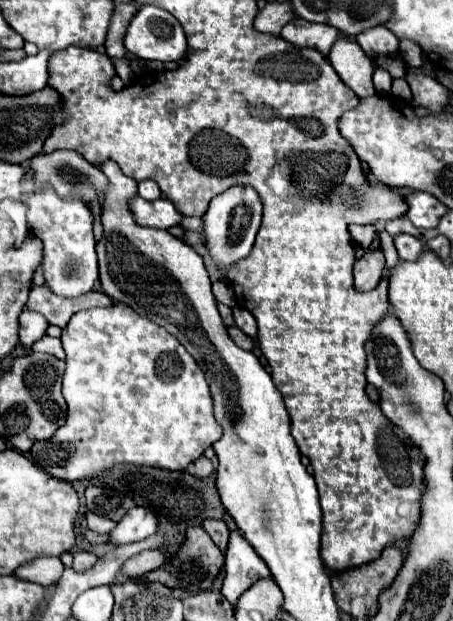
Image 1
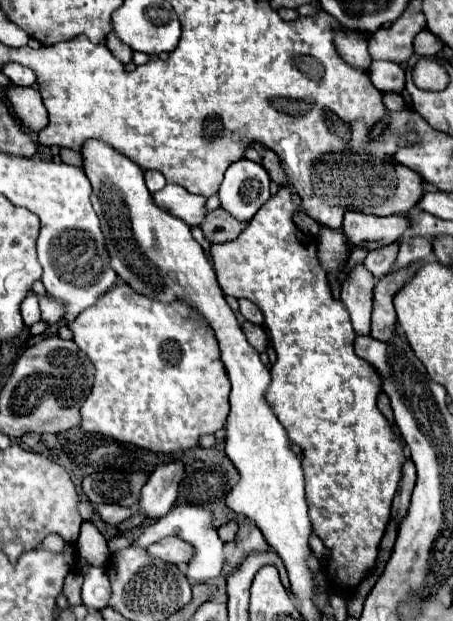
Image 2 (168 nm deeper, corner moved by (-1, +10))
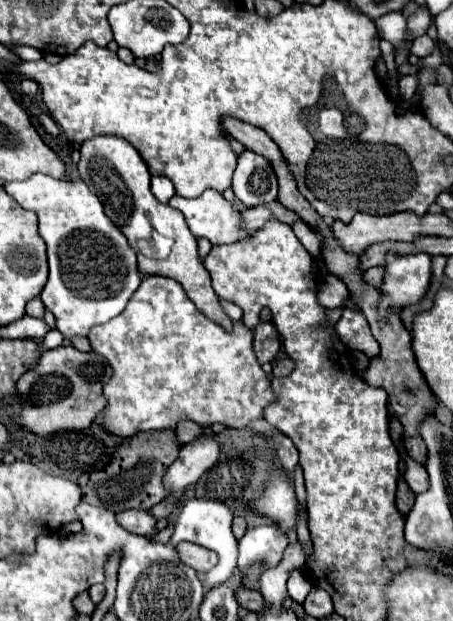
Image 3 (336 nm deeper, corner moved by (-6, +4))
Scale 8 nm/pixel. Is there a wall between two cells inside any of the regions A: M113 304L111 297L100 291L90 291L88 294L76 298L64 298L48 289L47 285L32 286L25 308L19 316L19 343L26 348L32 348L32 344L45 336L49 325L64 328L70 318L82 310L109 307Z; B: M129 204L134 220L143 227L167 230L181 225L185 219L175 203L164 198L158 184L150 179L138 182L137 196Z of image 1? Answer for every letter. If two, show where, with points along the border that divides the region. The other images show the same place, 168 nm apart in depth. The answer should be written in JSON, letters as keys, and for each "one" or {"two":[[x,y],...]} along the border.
{"A":{"two":[[25,308],[27,307],[39,312],[49,324]]},"B":{"two":[[137,196],[150,201],[162,196]]}}

